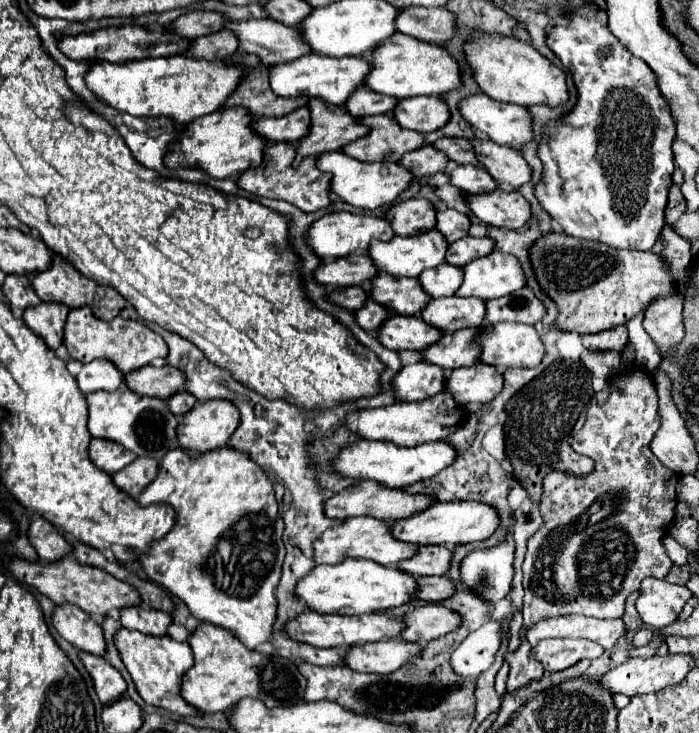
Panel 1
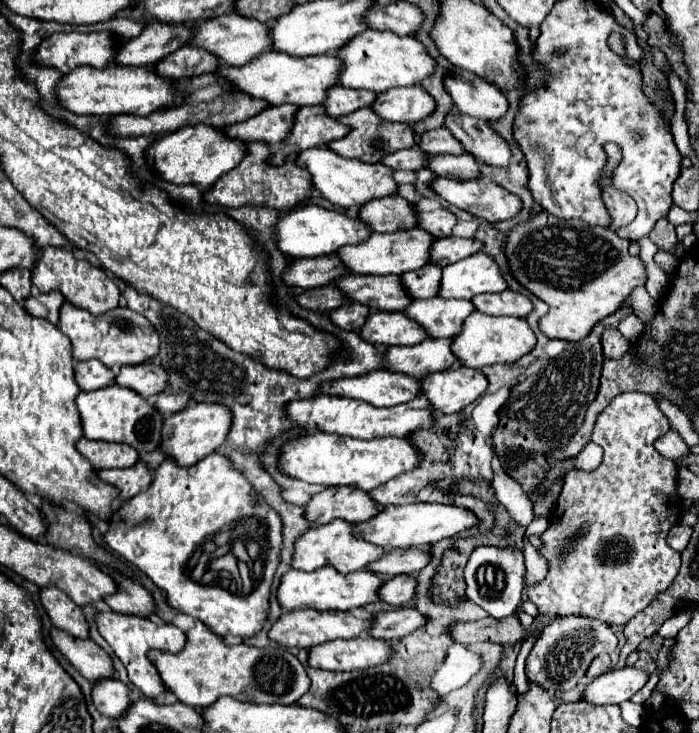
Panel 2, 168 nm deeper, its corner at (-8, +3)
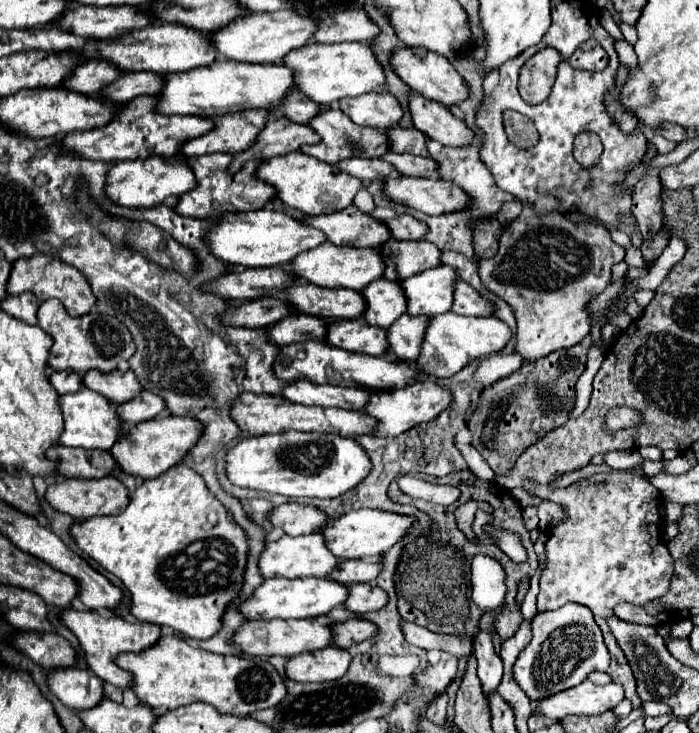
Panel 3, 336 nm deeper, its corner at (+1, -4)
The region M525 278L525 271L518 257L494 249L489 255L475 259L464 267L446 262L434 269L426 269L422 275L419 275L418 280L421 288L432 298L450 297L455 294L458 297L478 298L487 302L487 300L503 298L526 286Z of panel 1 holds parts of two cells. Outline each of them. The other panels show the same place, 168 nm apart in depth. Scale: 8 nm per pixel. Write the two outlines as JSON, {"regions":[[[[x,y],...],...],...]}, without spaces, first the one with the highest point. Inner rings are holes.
{"regions":[[[[498,249],[464,265],[462,269],[463,284],[454,293],[458,297],[478,298],[487,302],[526,286],[525,271],[519,258]]],[[[443,263],[434,269],[426,269],[418,280],[423,288],[432,298],[450,297],[459,290],[463,284],[462,267]]]]}

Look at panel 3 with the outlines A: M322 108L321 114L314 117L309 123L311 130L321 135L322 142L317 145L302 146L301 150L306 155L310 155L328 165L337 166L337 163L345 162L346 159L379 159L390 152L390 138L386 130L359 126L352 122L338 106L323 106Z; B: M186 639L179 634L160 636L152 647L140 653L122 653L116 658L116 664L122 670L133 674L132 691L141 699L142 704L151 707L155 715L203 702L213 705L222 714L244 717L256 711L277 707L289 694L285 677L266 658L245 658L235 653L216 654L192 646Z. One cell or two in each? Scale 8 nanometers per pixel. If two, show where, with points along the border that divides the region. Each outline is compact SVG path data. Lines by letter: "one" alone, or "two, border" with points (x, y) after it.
A: one
B: one

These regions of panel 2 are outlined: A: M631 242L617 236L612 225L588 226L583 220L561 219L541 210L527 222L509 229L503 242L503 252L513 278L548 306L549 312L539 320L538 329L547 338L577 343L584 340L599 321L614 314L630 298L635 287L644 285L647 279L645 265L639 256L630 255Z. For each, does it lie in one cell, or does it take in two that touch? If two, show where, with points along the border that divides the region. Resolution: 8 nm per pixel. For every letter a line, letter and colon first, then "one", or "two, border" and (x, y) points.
A: one

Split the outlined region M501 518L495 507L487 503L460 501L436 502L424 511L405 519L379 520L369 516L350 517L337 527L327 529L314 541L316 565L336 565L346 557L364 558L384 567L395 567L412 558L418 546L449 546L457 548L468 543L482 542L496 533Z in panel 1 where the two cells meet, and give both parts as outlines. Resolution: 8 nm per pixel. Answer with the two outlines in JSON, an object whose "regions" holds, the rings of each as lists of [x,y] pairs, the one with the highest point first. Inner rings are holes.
{"regions":[[[[460,501],[436,502],[424,511],[415,512],[415,515],[405,519],[394,520],[392,536],[399,542],[416,543],[417,546],[449,546],[457,548],[468,543],[482,542],[496,533],[501,518],[495,507],[487,503]]],[[[369,516],[350,517],[342,520],[337,527],[327,529],[314,541],[316,565],[336,565],[346,557],[364,558],[375,561],[384,567],[395,567],[402,561],[412,558],[418,552],[416,543],[399,542],[391,534],[394,520],[379,520]]]]}

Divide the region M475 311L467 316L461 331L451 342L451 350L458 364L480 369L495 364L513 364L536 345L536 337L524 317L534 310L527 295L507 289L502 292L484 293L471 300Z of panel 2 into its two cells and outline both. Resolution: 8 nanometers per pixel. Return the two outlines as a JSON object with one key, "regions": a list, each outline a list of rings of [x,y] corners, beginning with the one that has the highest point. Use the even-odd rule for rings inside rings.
{"regions":[[[[507,289],[502,292],[484,293],[471,300],[475,310],[496,317],[524,318],[534,310],[527,295]]],[[[477,310],[467,316],[461,331],[451,342],[451,350],[458,364],[467,368],[480,369],[495,364],[513,364],[536,345],[536,337],[524,318],[496,317]]]]}

